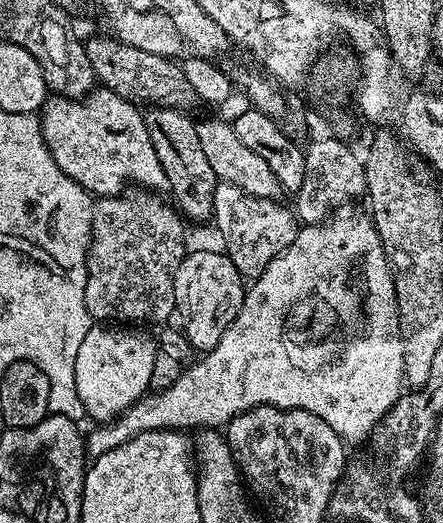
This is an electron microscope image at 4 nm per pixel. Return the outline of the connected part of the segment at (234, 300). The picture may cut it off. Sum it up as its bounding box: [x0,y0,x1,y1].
[174,250,245,352]

